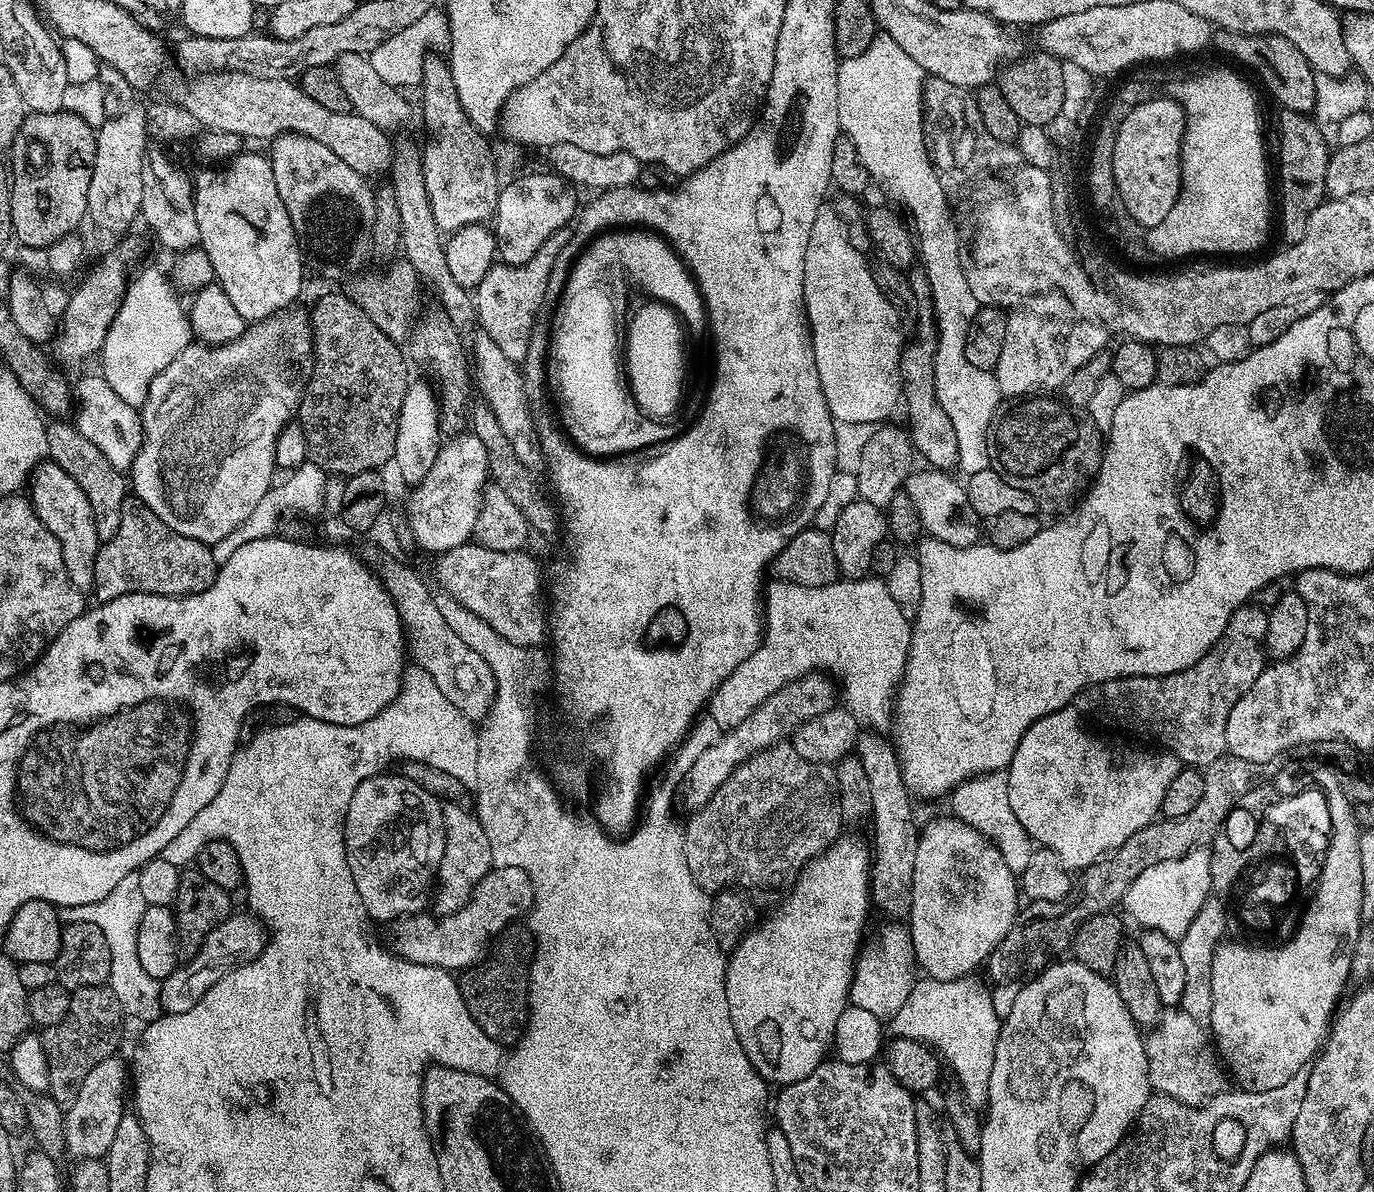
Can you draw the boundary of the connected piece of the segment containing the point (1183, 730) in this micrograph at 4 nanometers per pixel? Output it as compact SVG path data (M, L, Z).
M1252 602L1246 603L1232 615L1220 640L1201 660L1194 662L1194 666L1169 676L1123 676L1099 686L1089 686L1076 695L1076 711L1088 718L1104 715L1128 732L1141 732L1149 736L1152 739L1149 741L1172 752L1181 765L1207 766L1214 763L1219 756L1228 752L1226 722L1230 718L1230 710L1234 710L1238 698L1242 698L1242 694L1254 686L1258 674L1262 674L1266 667L1264 639L1268 633L1268 612L1254 605Z

